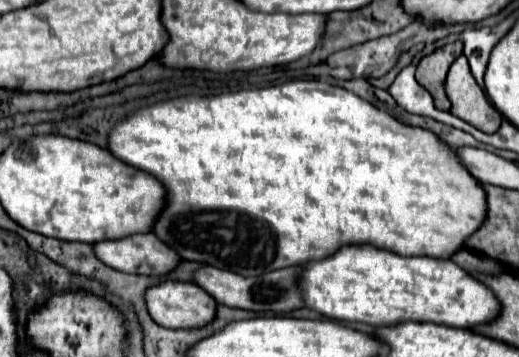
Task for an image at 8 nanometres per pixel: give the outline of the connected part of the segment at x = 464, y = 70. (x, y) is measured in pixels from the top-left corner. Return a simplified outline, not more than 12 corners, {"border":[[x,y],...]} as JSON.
{"border":[[466,56],[446,78],[450,112],[494,134],[502,114],[474,80]]}

